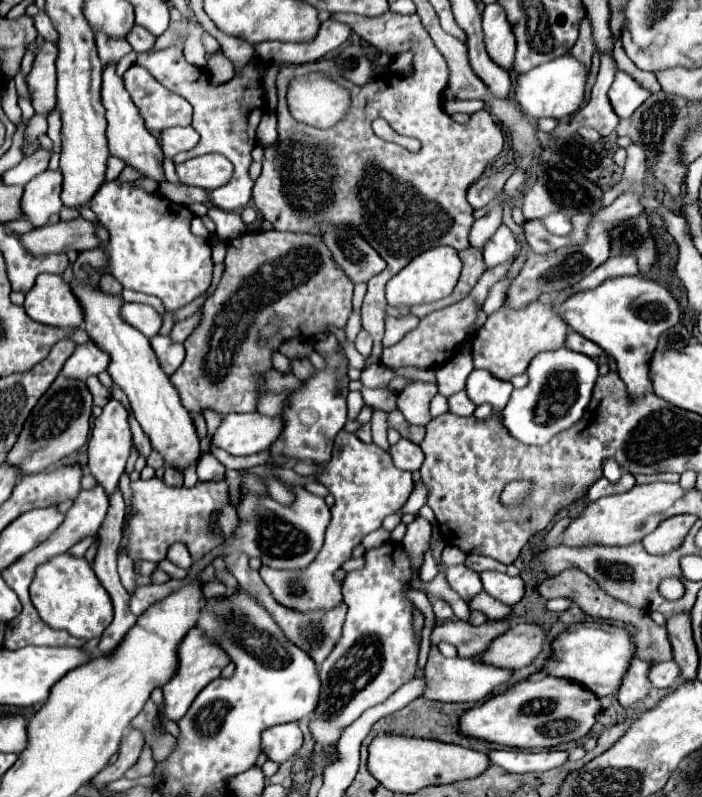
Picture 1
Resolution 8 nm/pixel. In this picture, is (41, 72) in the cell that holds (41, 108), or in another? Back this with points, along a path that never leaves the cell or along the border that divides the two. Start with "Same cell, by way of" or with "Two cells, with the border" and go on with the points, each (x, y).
Same cell, by way of (44, 90)

